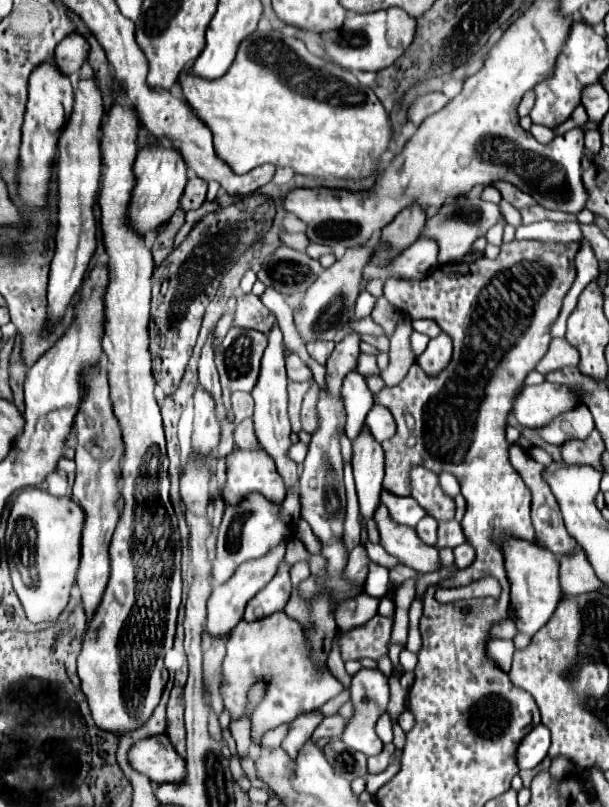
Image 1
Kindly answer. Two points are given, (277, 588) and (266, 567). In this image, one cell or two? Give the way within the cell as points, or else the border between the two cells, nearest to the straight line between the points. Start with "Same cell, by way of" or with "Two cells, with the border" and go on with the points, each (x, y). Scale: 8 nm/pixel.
Two cells, with the border (243, 620), (248, 601), (255, 597), (256, 593), (274, 578), (279, 564), (284, 560)

